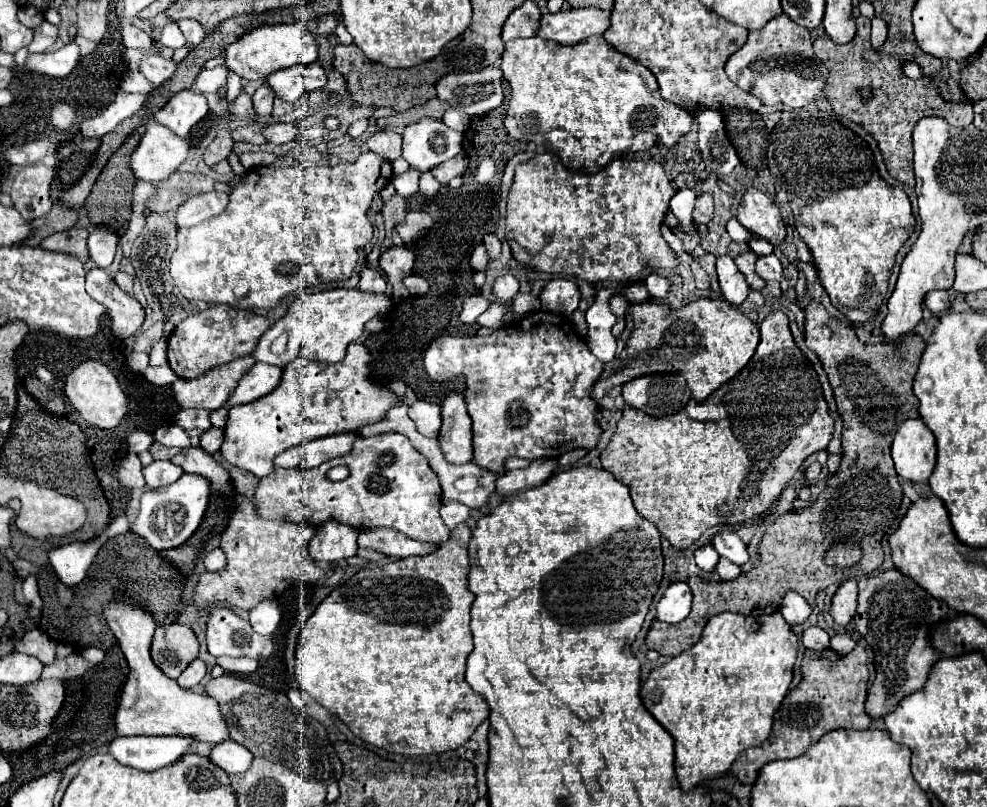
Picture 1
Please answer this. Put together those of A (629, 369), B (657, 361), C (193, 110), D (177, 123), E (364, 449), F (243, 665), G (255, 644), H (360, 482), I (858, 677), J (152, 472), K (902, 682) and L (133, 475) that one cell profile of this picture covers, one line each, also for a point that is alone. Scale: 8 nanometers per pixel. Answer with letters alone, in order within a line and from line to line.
A B
C D
E H
F
G
I
J
K
L

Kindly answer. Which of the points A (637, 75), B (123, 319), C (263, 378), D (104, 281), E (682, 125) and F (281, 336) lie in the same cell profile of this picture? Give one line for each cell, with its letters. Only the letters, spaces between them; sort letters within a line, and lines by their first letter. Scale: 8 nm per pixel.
A E
B D
C
F

